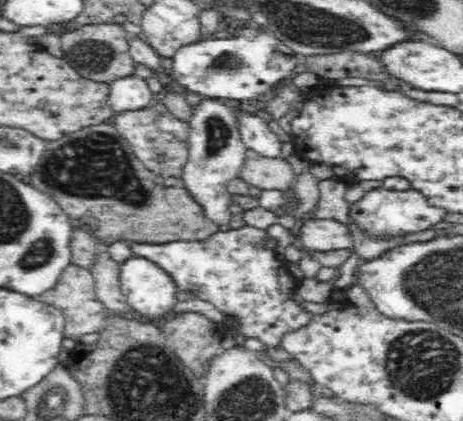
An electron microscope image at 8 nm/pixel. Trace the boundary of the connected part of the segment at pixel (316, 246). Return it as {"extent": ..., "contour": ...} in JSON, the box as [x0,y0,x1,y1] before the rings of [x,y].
{"extent":[295,219,353,253],"contour":[[[303,219],[295,229],[303,245],[313,253],[333,253],[353,247],[353,237],[347,225],[335,219]]]}

